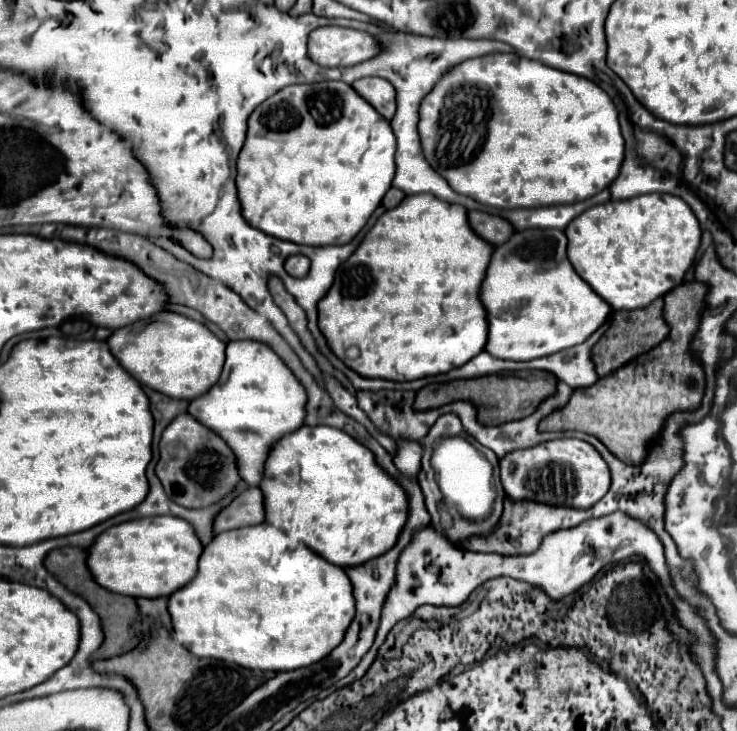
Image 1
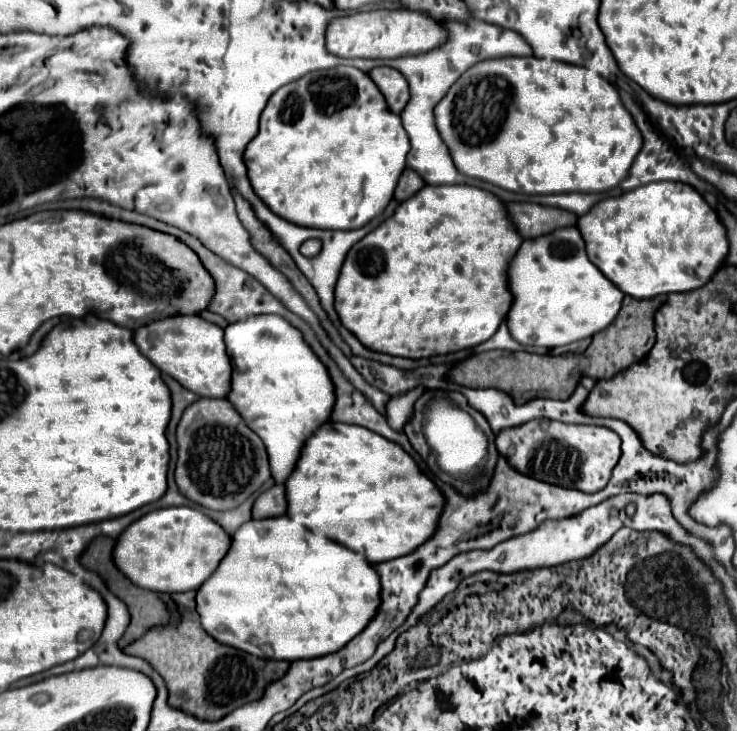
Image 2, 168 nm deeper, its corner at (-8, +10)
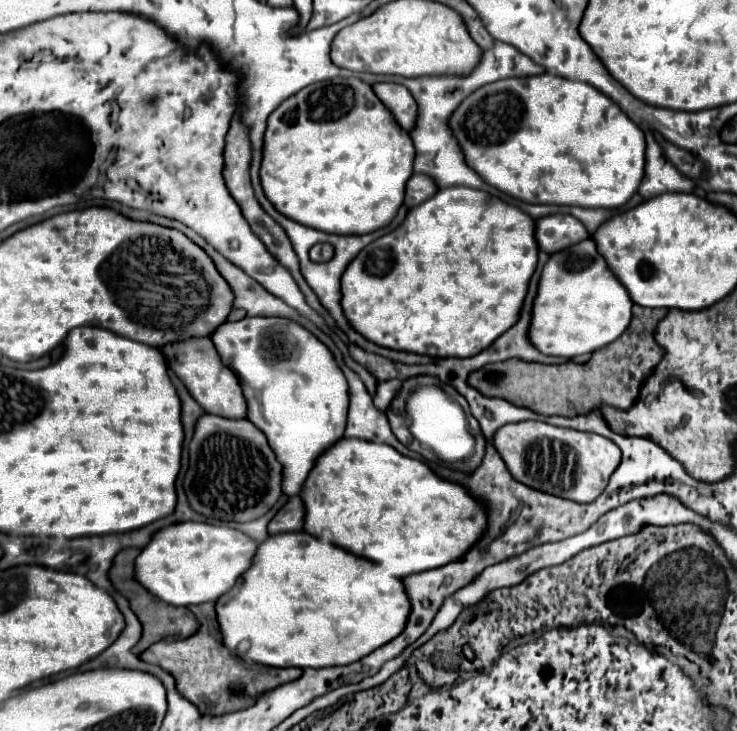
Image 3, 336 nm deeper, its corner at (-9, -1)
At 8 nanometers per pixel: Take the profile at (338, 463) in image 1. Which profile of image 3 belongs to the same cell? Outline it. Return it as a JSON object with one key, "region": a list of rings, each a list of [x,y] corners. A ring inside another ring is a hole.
{"region":[[[342,438],[326,450],[306,478],[300,496],[306,504],[306,532],[314,538],[338,544],[356,556],[388,566],[398,578],[442,568],[444,564],[460,560],[488,528],[488,512],[484,504],[470,496],[464,486],[436,476],[426,464],[402,456],[392,446],[358,438]]]}

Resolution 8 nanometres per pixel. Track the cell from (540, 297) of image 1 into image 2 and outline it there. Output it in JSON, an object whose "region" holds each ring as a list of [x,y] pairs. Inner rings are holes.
{"region":[[[559,227],[537,239],[525,239],[507,269],[513,295],[507,315],[511,337],[521,345],[559,347],[605,329],[617,315],[623,293],[587,259],[585,243],[575,227]]]}

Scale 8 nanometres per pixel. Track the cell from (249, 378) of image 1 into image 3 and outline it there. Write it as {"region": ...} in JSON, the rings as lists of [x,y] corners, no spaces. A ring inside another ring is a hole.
{"region":[[[254,316],[238,322],[224,322],[214,334],[212,342],[222,362],[238,376],[246,402],[250,406],[248,420],[256,424],[274,448],[280,464],[284,466],[284,494],[296,496],[314,468],[318,456],[336,444],[346,428],[348,412],[348,382],[338,368],[332,352],[296,320],[280,316]]]}

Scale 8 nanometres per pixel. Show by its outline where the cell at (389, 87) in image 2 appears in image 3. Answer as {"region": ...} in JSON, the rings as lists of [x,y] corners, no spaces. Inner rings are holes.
{"region":[[[380,82],[372,86],[376,96],[390,108],[394,118],[404,130],[414,130],[416,126],[416,116],[418,116],[418,104],[414,96],[402,86],[402,84],[390,84],[390,82]]]}

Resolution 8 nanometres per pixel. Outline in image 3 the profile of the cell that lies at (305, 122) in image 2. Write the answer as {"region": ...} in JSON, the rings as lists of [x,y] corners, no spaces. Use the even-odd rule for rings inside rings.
{"region":[[[334,78],[328,82],[318,82],[302,88],[298,94],[290,96],[286,102],[282,102],[268,118],[268,128],[264,134],[264,160],[260,168],[260,180],[266,196],[272,200],[272,204],[282,212],[284,216],[290,216],[292,220],[298,220],[310,228],[318,228],[322,232],[330,234],[368,234],[378,228],[384,228],[392,222],[398,208],[404,202],[404,188],[408,178],[412,176],[412,162],[414,162],[414,144],[410,134],[396,122],[392,112],[380,102],[380,98],[374,94],[372,86],[362,82],[360,78]]]}

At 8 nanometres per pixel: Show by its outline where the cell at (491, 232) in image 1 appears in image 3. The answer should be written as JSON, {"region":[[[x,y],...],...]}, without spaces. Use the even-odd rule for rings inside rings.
{"region":[[[554,214],[536,220],[536,240],[540,250],[554,254],[586,240],[590,234],[580,220],[570,214]]]}

